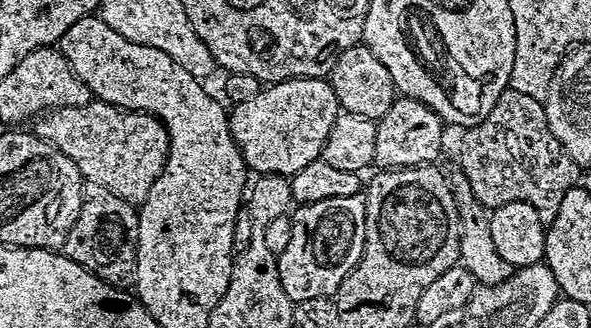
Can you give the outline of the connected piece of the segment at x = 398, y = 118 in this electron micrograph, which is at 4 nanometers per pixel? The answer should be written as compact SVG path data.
M398 96L388 112L376 122L376 152L373 165L383 166L383 171L402 170L406 166L425 166L439 161L438 153L442 150L442 129L444 123L442 117L432 108L416 98Z

